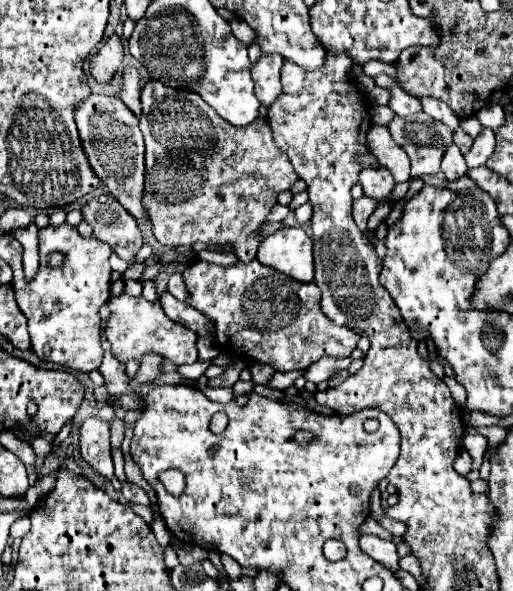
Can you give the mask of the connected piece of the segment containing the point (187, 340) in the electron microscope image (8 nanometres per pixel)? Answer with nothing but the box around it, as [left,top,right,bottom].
[106,296,198,364]

